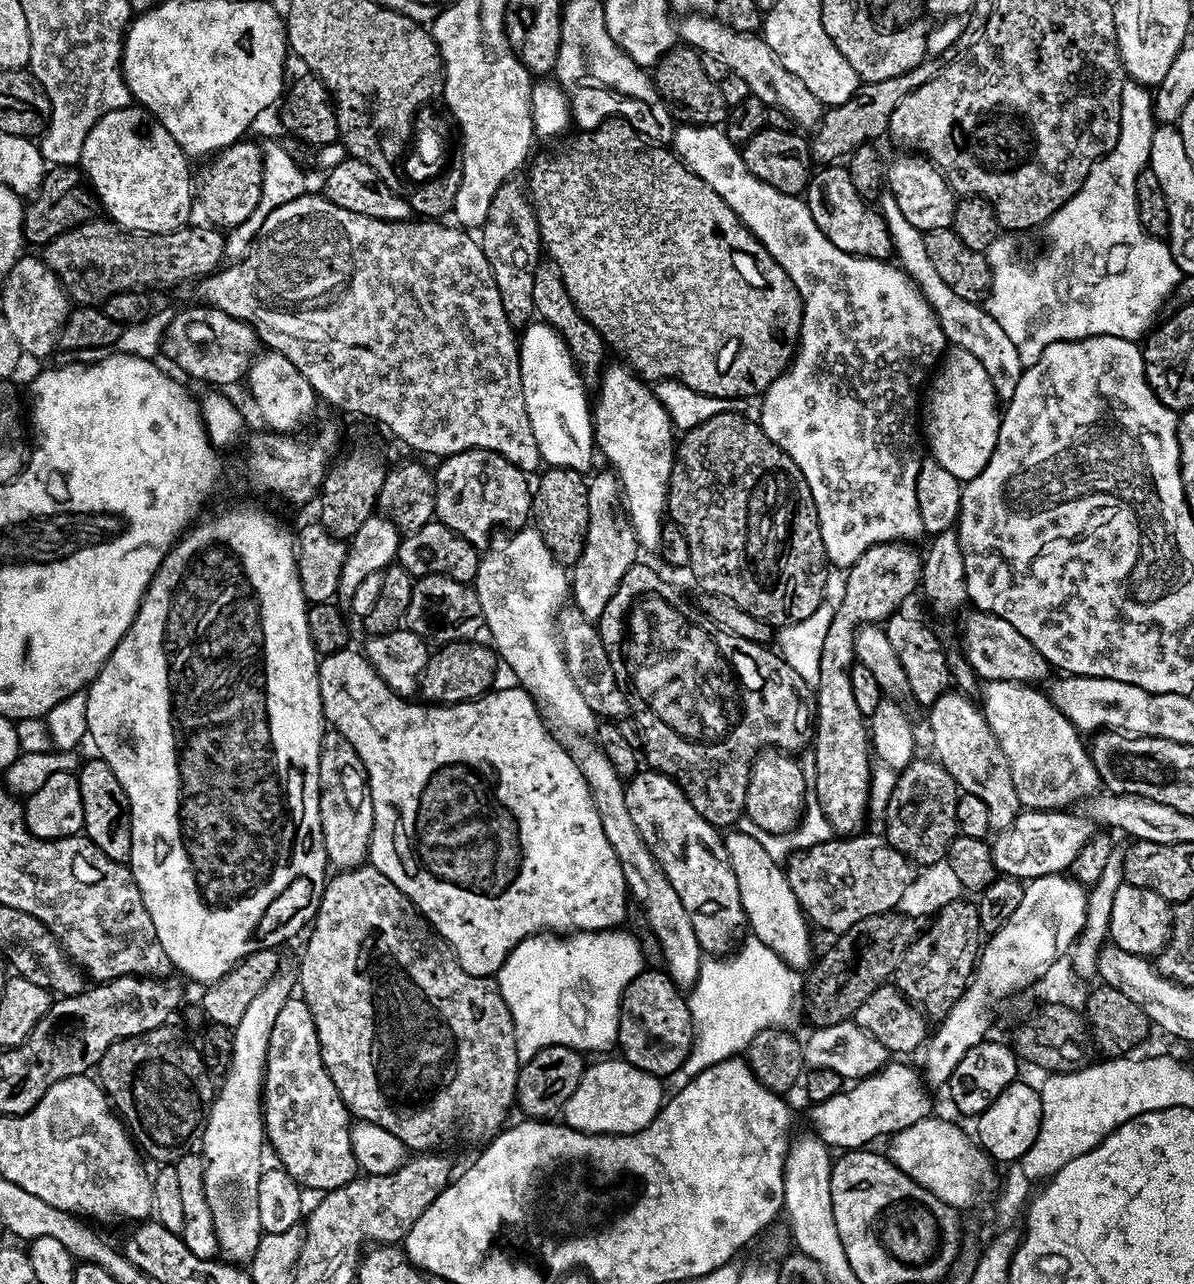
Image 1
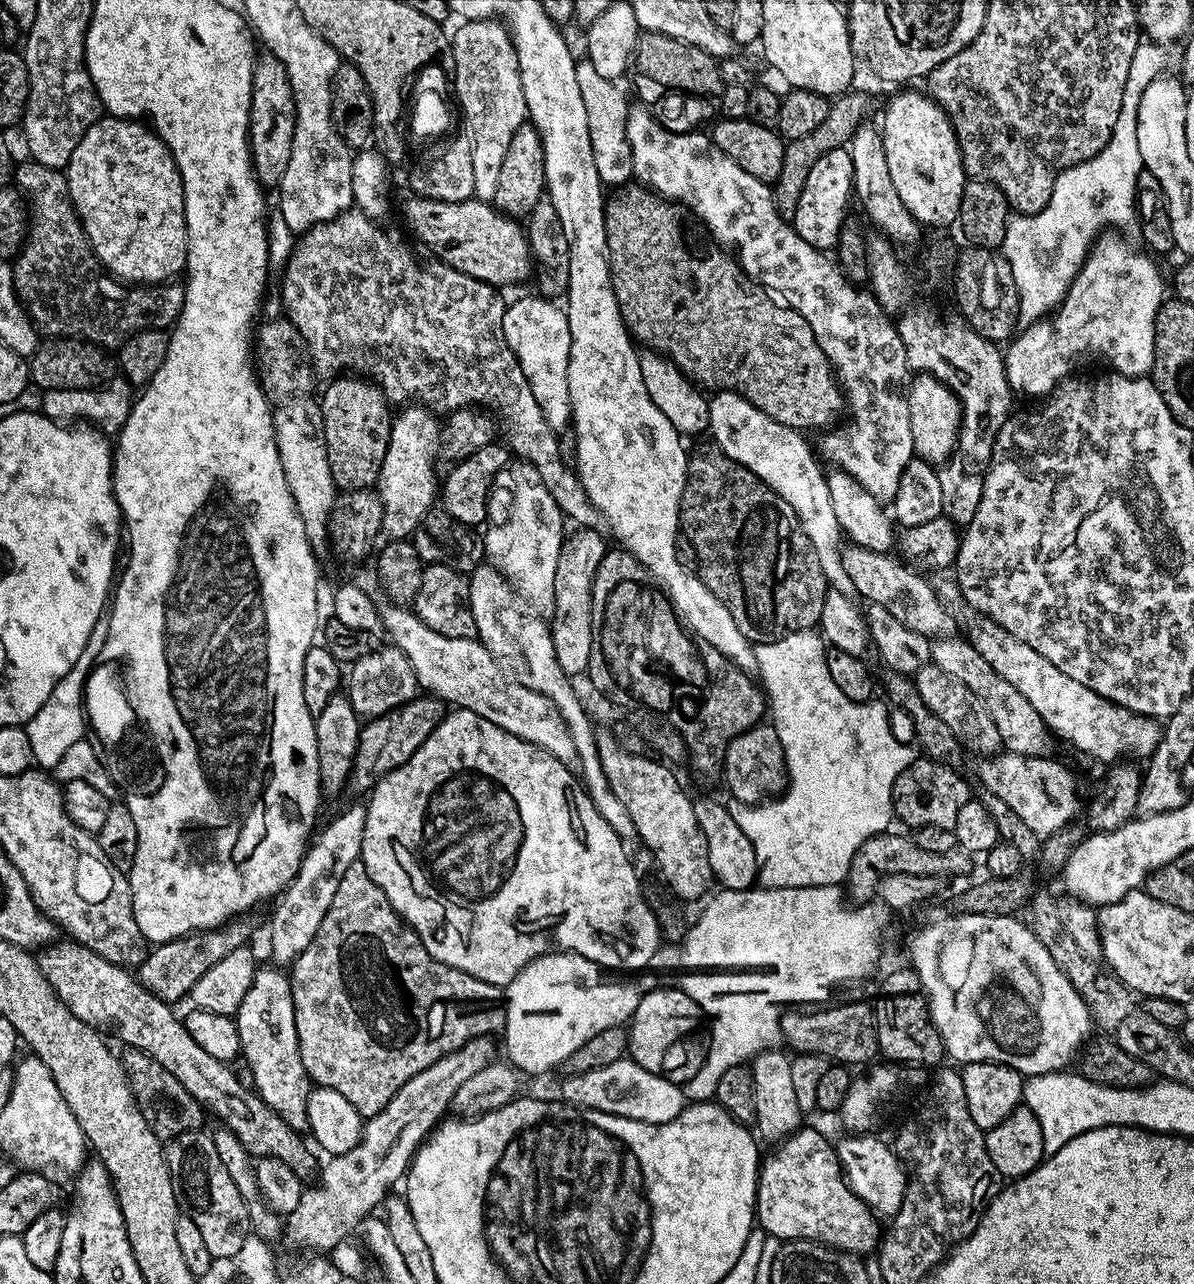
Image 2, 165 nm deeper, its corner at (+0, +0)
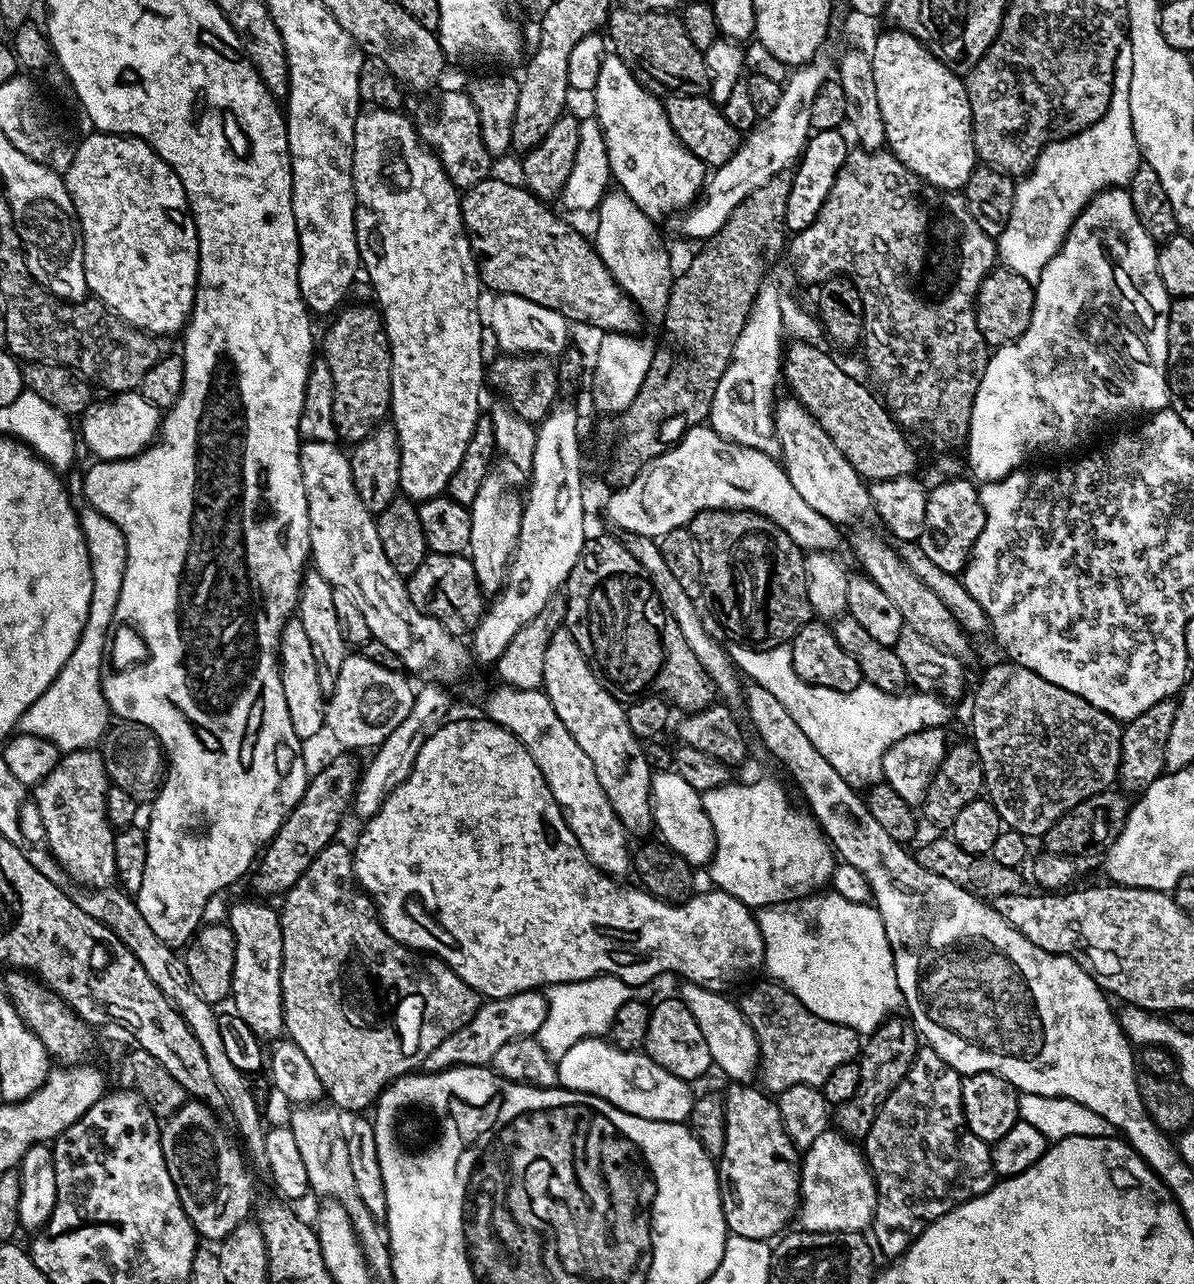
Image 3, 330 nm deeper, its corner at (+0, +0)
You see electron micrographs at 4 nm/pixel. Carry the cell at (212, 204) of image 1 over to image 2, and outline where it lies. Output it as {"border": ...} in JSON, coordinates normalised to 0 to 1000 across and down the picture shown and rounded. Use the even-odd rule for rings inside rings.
{"border":[[[226,42],[215,43],[211,51],[211,76],[208,90],[208,117],[211,119],[211,132],[222,147],[230,147],[240,129],[243,127],[243,117],[246,112],[248,80],[240,55],[233,45]]]}

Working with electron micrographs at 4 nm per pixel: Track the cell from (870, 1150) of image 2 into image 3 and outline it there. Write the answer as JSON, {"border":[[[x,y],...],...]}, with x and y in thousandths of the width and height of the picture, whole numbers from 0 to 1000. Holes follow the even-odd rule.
{"border":[[[703,880],[685,883],[675,895],[670,908],[669,956],[674,960],[719,960],[729,954],[734,942],[734,919],[719,890],[714,889]]]}

